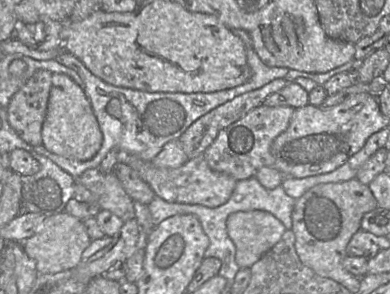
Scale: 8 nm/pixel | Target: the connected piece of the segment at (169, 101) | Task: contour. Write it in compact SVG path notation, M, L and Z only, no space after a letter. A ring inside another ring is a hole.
M252 40L251 44L244 46L247 63L251 69L250 79L235 88L210 93L146 92L118 87L95 76L78 58L63 51L56 60L78 73L103 135L100 150L92 159L84 162L87 163L87 168L100 165L107 153L115 148L119 148L123 154L135 155L142 160L152 162L166 143L179 139L188 127L203 115L239 95L259 89L275 79L286 77L289 69L269 67L264 64L254 50ZM113 98L118 98L121 102L119 119L107 111L107 106Z

